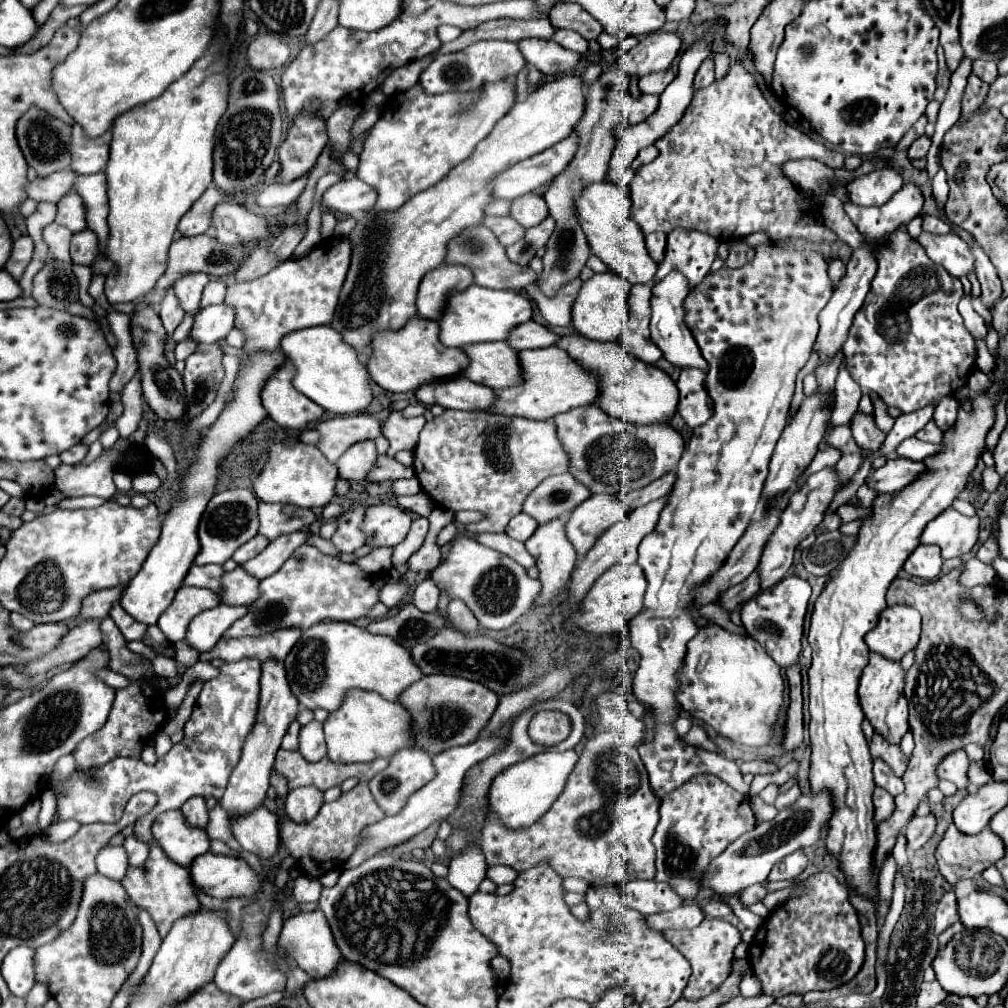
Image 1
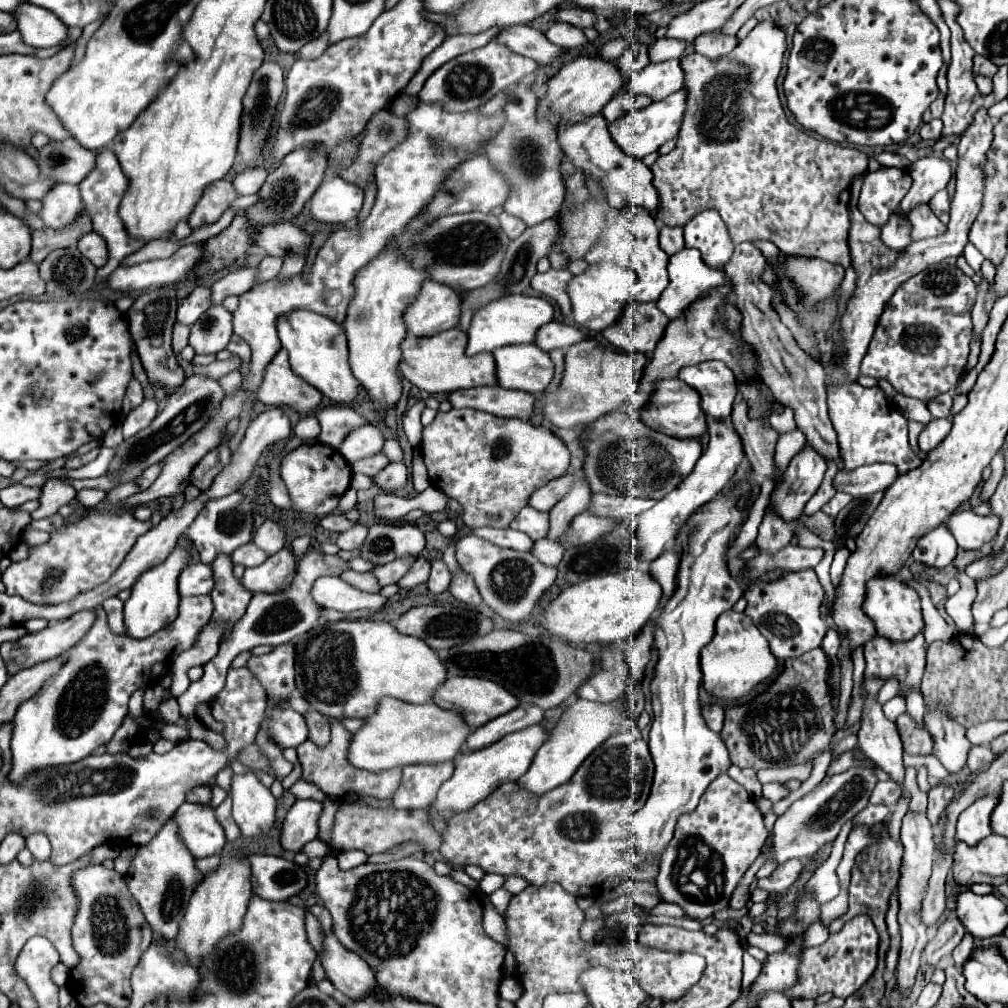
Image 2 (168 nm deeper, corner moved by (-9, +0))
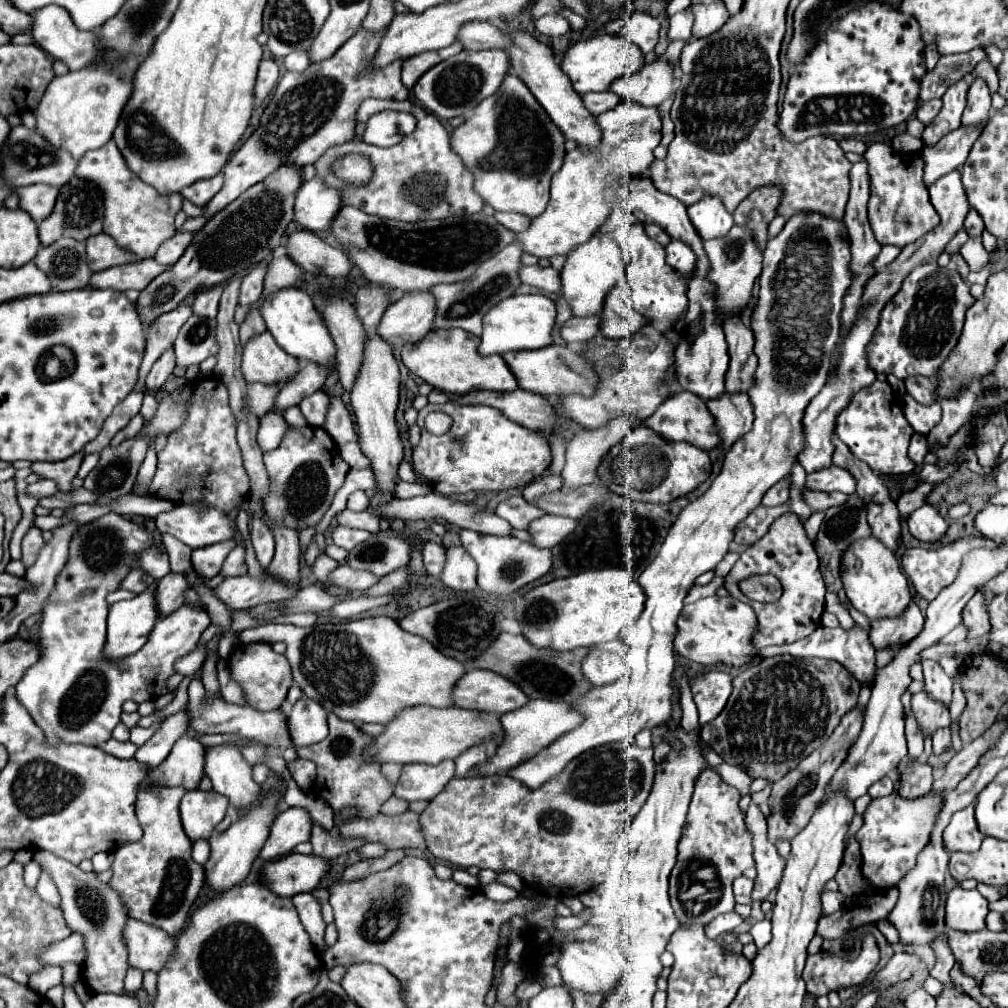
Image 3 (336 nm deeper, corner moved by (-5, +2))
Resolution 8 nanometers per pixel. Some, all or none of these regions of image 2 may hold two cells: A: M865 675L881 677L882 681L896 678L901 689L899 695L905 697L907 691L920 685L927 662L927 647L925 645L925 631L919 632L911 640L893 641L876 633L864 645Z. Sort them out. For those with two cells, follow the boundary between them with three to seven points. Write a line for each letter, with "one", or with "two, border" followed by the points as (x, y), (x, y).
A: one

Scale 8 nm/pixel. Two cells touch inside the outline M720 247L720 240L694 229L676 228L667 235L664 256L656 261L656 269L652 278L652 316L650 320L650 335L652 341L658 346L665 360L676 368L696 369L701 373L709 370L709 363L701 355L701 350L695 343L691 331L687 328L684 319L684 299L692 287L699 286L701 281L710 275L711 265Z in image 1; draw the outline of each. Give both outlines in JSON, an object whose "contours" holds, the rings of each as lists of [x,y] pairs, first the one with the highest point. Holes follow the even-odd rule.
{"contours":[[[[676,228],[667,235],[664,256],[656,261],[652,285],[661,281],[672,272],[685,276],[690,287],[696,287],[710,275],[711,265],[720,247],[720,240],[694,229]]],[[[680,272],[668,274],[660,284],[652,287],[650,335],[652,341],[661,350],[661,356],[665,357],[665,360],[668,360],[673,366],[680,370],[693,368],[701,373],[706,373],[709,370],[709,363],[701,355],[701,350],[695,343],[684,319],[684,299],[690,290],[692,287]]]]}

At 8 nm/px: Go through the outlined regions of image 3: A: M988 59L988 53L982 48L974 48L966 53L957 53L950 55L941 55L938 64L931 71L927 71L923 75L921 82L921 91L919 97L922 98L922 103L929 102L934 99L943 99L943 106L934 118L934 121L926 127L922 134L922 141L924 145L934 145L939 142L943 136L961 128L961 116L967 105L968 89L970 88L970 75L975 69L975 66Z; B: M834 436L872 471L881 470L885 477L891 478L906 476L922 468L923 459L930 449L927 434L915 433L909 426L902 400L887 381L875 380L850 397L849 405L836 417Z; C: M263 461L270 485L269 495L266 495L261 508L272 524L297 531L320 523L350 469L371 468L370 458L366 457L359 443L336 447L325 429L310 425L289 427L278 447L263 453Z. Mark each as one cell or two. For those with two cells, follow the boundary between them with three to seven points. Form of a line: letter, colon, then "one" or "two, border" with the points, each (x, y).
A: two, border (967, 77), (962, 76), (955, 81), (942, 94), (943, 98)
B: two, border (915, 433), (909, 440), (907, 451), (910, 459), (918, 468)
C: two, border (339, 447), (339, 456), (350, 468)

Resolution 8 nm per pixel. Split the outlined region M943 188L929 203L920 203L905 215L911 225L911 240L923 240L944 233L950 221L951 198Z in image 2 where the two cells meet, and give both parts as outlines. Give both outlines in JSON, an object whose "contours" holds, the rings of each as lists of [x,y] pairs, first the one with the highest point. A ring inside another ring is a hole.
{"contours":[[[[943,188],[929,202],[929,208],[944,225],[949,224],[950,221],[951,198],[948,192],[946,188]]],[[[920,203],[905,215],[911,225],[911,240],[923,240],[944,233],[947,225],[939,220],[929,203]]]]}

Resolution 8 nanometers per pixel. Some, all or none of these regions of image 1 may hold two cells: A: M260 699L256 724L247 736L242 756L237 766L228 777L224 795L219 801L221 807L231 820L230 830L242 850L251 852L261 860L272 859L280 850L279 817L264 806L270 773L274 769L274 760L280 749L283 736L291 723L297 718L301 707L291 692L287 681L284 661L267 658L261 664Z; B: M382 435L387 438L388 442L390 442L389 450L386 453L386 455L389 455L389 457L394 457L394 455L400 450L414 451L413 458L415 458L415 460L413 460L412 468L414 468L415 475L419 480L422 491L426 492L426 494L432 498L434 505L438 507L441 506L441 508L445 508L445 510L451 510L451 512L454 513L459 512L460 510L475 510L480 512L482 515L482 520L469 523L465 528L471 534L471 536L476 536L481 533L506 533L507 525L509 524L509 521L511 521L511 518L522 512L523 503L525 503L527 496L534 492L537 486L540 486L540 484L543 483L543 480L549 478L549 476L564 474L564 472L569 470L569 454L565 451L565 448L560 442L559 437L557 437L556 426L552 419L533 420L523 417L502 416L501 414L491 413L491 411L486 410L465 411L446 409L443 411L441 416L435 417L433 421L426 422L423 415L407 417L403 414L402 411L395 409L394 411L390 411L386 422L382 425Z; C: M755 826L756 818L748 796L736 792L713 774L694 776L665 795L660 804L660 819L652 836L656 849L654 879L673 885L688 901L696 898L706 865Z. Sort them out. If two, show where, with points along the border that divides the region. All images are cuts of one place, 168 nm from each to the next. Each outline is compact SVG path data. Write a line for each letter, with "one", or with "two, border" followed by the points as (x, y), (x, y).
A: two, border (262, 805), (246, 813), (231, 820)
B: two, border (426, 422), (419, 432), (414, 450)
C: one

